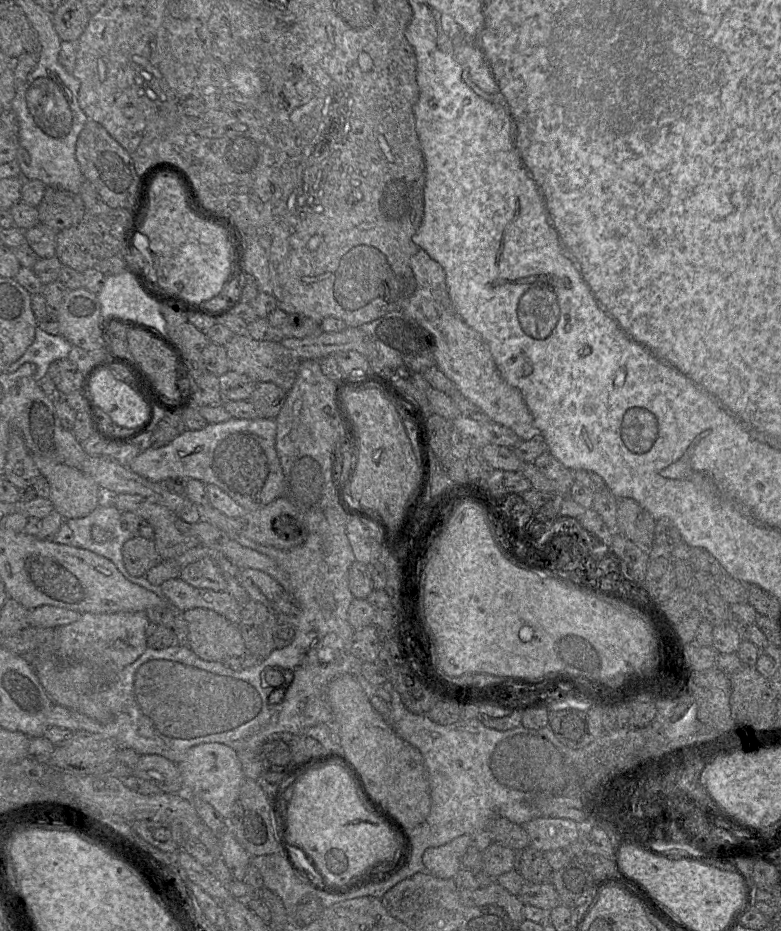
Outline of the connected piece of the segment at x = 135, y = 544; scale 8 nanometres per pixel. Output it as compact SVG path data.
M133 535L123 544L121 552L126 571L136 577L144 576L161 560L154 541L137 535Z

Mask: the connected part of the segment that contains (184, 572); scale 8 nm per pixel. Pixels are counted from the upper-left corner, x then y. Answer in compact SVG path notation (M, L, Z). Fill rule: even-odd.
M202 558L181 567L179 578L197 588L226 591L225 579L210 558Z

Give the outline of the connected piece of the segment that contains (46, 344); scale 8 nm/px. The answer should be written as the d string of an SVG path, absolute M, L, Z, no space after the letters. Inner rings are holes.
M37 326L33 343L20 359L7 366L6 371L15 372L24 363L34 364L34 380L39 383L47 376L50 364L56 360L67 359L71 348L71 343L62 335L50 335Z

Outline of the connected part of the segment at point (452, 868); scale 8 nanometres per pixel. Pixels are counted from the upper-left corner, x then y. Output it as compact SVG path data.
M464 834L441 846L428 847L423 852L422 862L431 875L452 879L461 868L461 856L468 847L469 834Z

